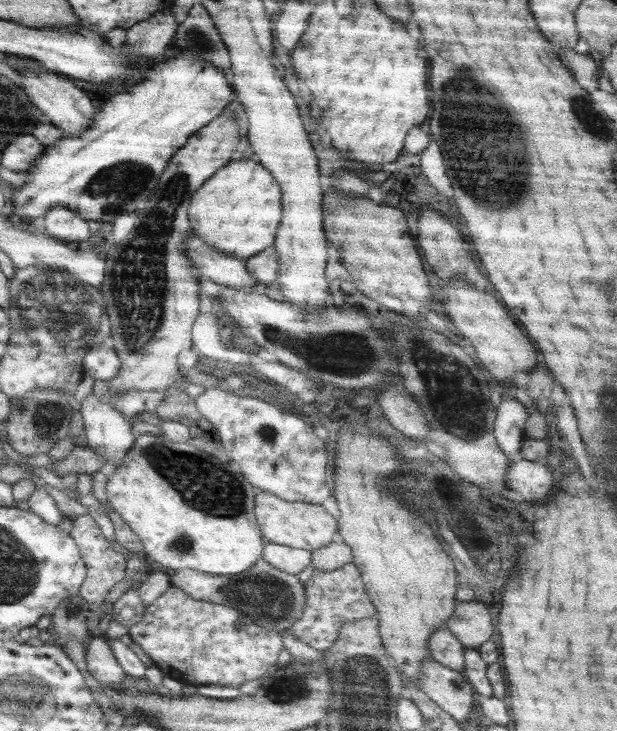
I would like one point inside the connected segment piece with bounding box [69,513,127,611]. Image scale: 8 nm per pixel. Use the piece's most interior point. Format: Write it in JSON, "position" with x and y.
{"position":[105,567]}

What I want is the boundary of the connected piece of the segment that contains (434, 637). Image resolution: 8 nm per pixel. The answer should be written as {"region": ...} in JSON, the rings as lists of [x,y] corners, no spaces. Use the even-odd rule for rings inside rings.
{"region":[[[444,625],[437,628],[428,639],[429,656],[445,668],[464,672],[465,646]]]}

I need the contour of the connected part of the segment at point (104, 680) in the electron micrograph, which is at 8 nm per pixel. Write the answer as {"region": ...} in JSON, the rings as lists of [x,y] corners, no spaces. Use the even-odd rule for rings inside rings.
{"region":[[[96,637],[84,647],[87,660],[86,670],[91,676],[98,680],[105,690],[109,688],[121,689],[121,681],[124,680],[126,673],[114,658],[109,641],[102,637]]]}

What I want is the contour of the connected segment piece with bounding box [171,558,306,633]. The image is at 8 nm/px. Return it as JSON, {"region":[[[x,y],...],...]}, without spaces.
{"region":[[[262,558],[238,576],[208,576],[204,572],[184,568],[171,572],[171,584],[196,600],[235,608],[258,626],[276,633],[290,628],[302,616],[306,604],[305,583],[298,575],[282,572]]]}

